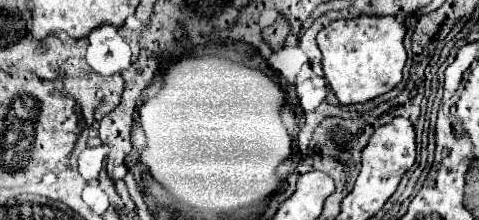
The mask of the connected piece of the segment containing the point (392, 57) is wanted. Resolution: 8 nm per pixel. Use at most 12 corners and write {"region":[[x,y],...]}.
{"region":[[393,16],[335,20],[317,36],[341,104],[391,92],[407,60]]}

